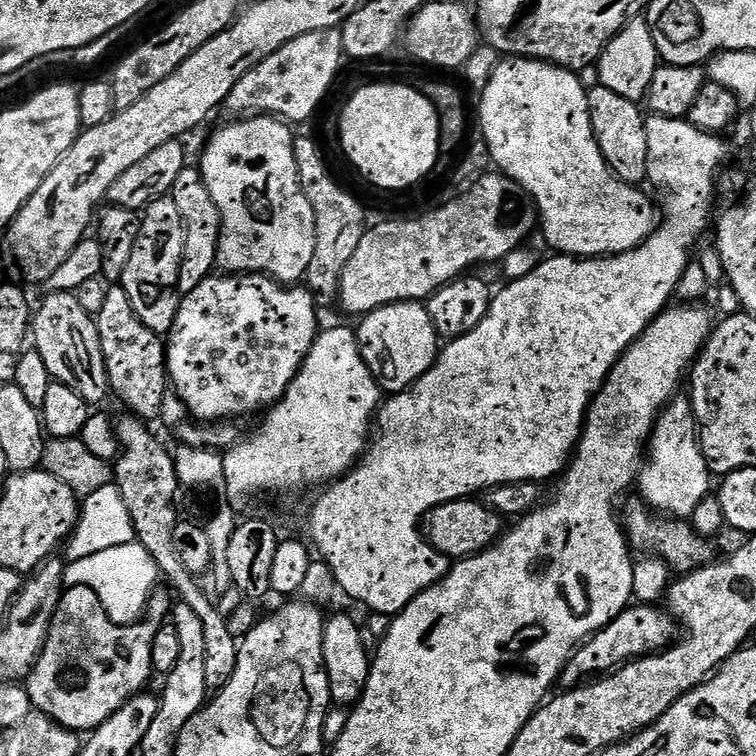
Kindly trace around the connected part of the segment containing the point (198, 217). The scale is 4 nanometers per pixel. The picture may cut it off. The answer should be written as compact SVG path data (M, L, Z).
M185 166L182 174L174 181L170 193L178 214L184 223L184 257L180 267L180 286L184 292L194 290L216 268L216 251L220 248L222 221L220 211L210 194L199 167Z

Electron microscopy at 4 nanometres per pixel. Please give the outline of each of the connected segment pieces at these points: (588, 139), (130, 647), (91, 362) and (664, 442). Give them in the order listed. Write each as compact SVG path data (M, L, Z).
M524 56L501 61L480 100L482 138L488 143L493 165L522 185L532 197L542 228L544 224L544 240L552 247L551 251L565 256L599 258L629 252L646 242L656 230L657 205L656 208L652 205L653 197L648 197L643 187L627 184L608 165L592 129L589 89L584 88L581 77L569 68L559 68L544 60L527 60Z
M81 584L69 587L60 600L44 649L26 678L33 709L44 712L74 733L88 734L100 728L102 722L106 722L119 708L126 706L126 702L141 695L147 689L144 687L147 686L148 679L154 676L154 634L158 634L158 630L164 627L174 608L173 597L169 596L163 590L153 592L146 618L134 624L116 624L108 617L98 594L94 594L92 588Z
M52 292L48 296L41 302L40 308L38 304L34 312L30 329L31 335L34 337L34 348L46 362L46 368L55 383L70 386L70 390L77 392L89 406L100 406L96 404L102 403L107 396L110 396L110 385L106 370L106 358L102 354L102 338L93 313L88 313L80 305L79 295L70 292Z
M673 399L672 403L656 419L656 427L652 429L650 447L647 449L646 459L640 469L638 489L640 488L639 495L644 503L657 513L667 514L673 518L691 518L698 510L698 504L702 502L702 498L710 494L711 488L708 487L711 486L713 477L708 470L708 460L700 448L698 425L696 415L692 413L691 399L680 399Z

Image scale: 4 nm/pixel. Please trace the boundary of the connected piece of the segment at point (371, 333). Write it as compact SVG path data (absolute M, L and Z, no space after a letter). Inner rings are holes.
M403 300L376 308L367 313L359 324L360 353L377 384L388 394L405 392L414 387L432 369L442 351L442 337L427 307L415 300Z

